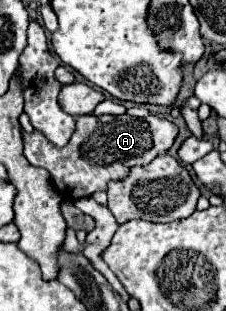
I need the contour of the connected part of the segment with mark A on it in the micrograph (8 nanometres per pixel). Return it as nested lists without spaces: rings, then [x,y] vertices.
[[[77,116],[75,118],[75,132],[67,146],[57,148],[53,146],[45,134],[39,130],[33,130],[31,134],[23,130],[23,142],[25,142],[25,158],[33,166],[45,168],[55,188],[71,200],[91,196],[97,190],[107,190],[109,180],[113,178],[125,178],[125,174],[141,164],[149,164],[159,154],[165,154],[175,138],[177,138],[177,126],[169,120],[147,116],[147,118],[133,118],[133,116]]]

